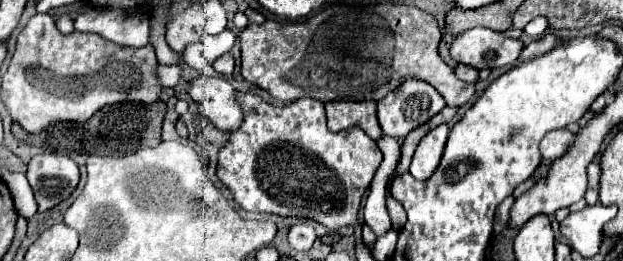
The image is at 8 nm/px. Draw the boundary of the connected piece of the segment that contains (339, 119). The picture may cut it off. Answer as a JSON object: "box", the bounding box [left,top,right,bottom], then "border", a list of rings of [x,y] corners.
{"box":[325,100,383,142],"border":[[[335,100],[335,102],[325,102],[325,112],[327,112],[327,128],[331,128],[331,132],[341,132],[349,126],[359,126],[375,142],[383,136],[375,116],[377,112],[375,102]]]}

